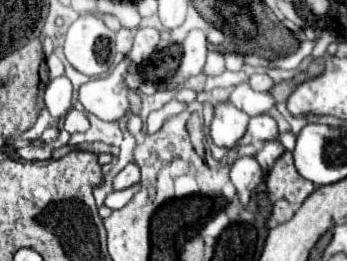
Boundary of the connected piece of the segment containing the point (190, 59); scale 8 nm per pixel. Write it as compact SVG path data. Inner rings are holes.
M203 30L189 32L189 36L183 42L181 66L179 66L175 78L171 78L171 82L165 84L165 88L173 90L181 84L181 80L187 80L189 76L201 72L201 68L205 64L205 54L207 54L207 36L205 36L205 32Z

